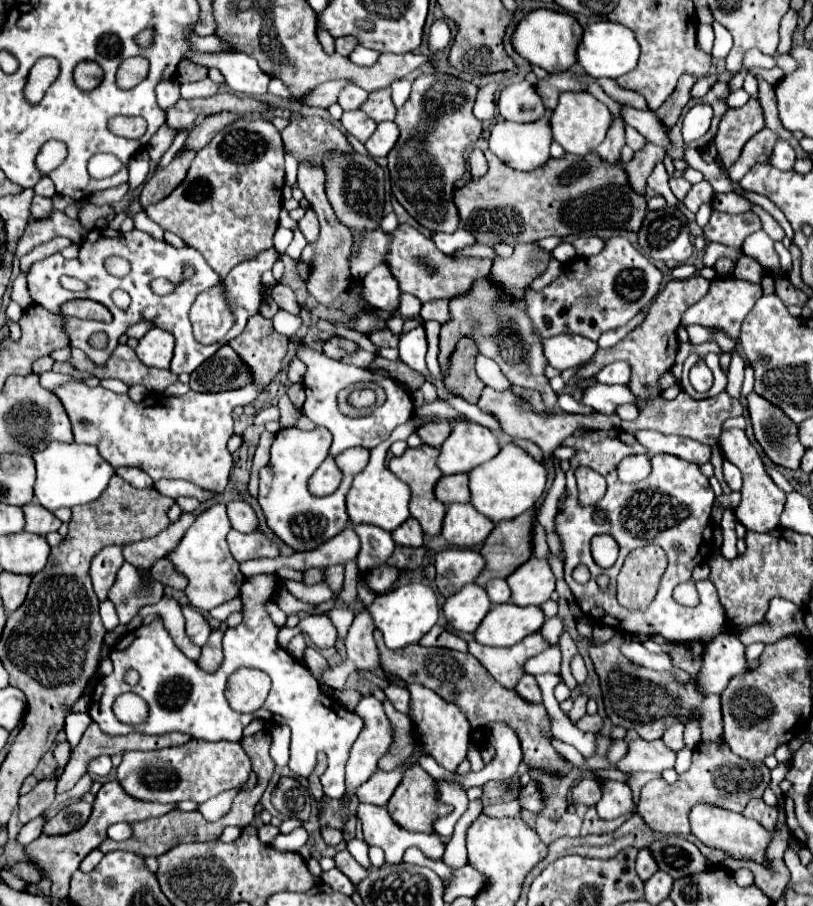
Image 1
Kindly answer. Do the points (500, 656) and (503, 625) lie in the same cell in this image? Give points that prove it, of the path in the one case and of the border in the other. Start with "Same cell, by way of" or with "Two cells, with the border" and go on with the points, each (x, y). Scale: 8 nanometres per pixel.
Two cells, with the border (474, 640), (490, 647), (511, 647), (532, 636), (534, 633), (541, 632)

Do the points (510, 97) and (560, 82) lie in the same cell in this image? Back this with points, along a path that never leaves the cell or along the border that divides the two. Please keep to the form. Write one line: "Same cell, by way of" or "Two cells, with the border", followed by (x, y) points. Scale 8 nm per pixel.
Two cells, with the border (535, 87), (536, 93), (539, 94), (541, 102), (547, 109), (547, 113)

